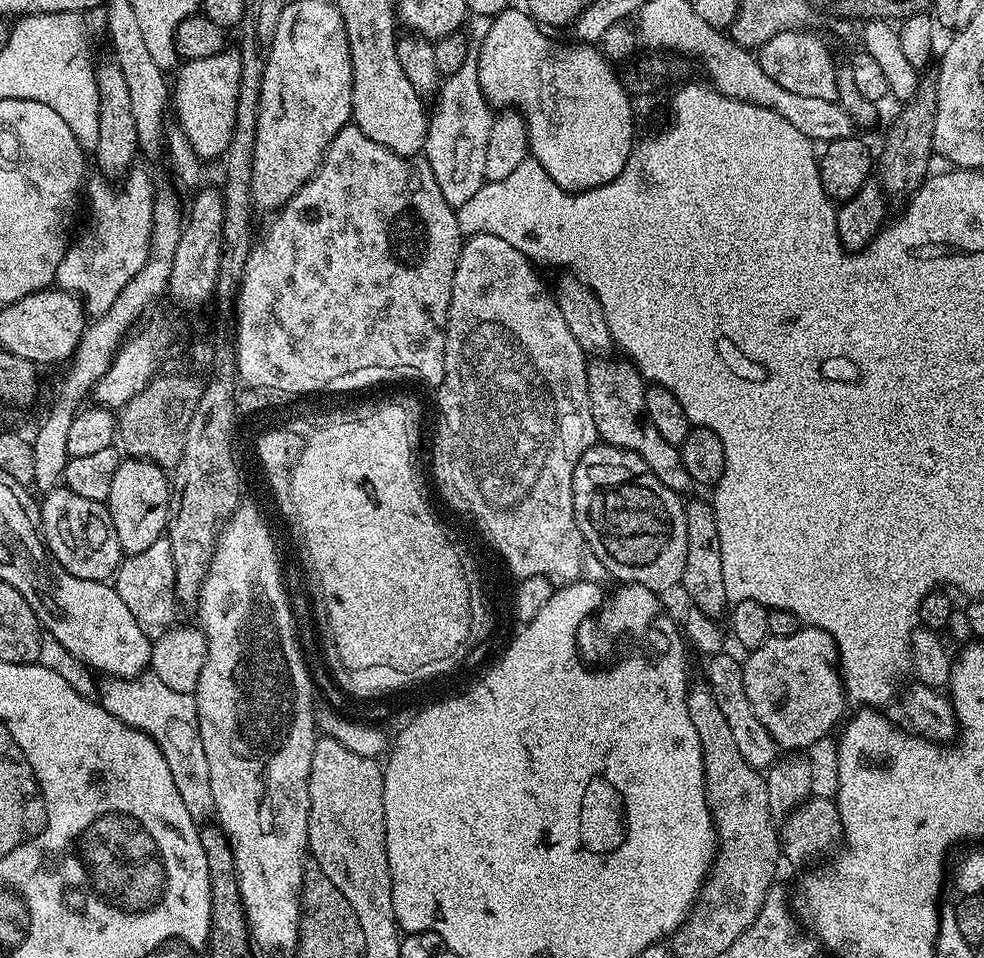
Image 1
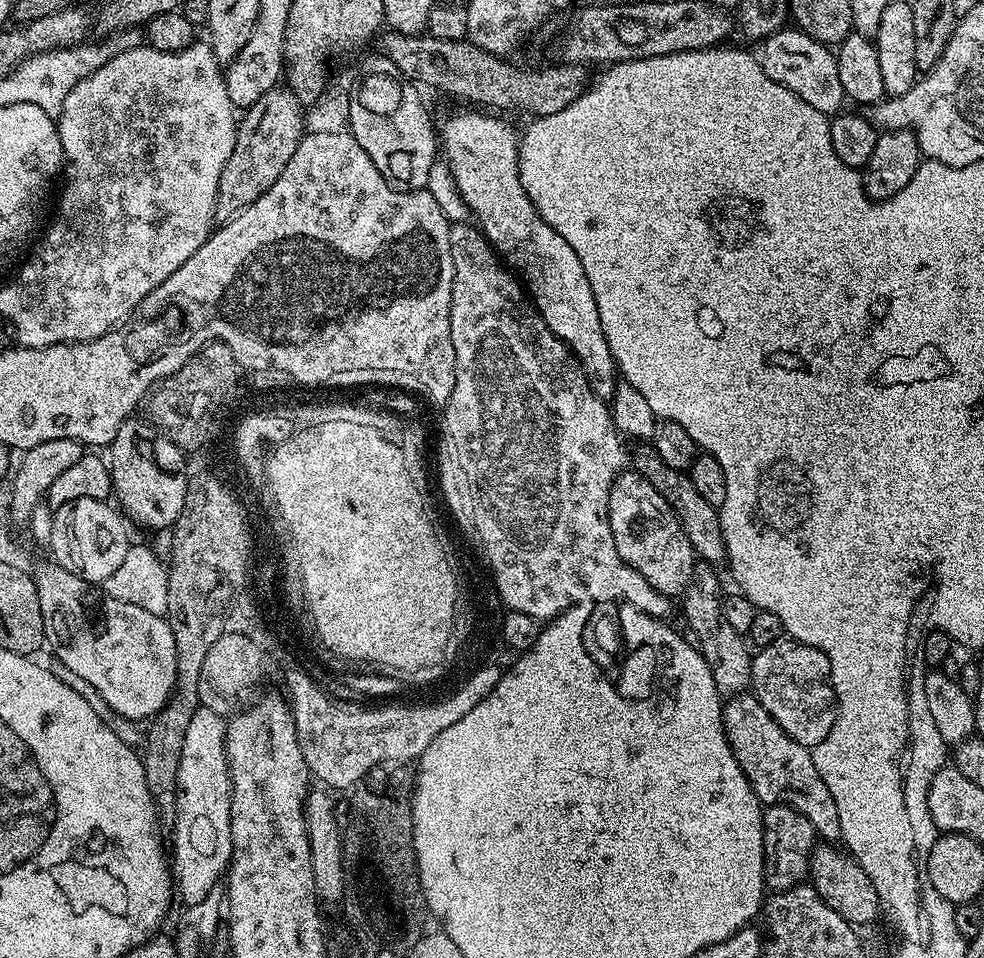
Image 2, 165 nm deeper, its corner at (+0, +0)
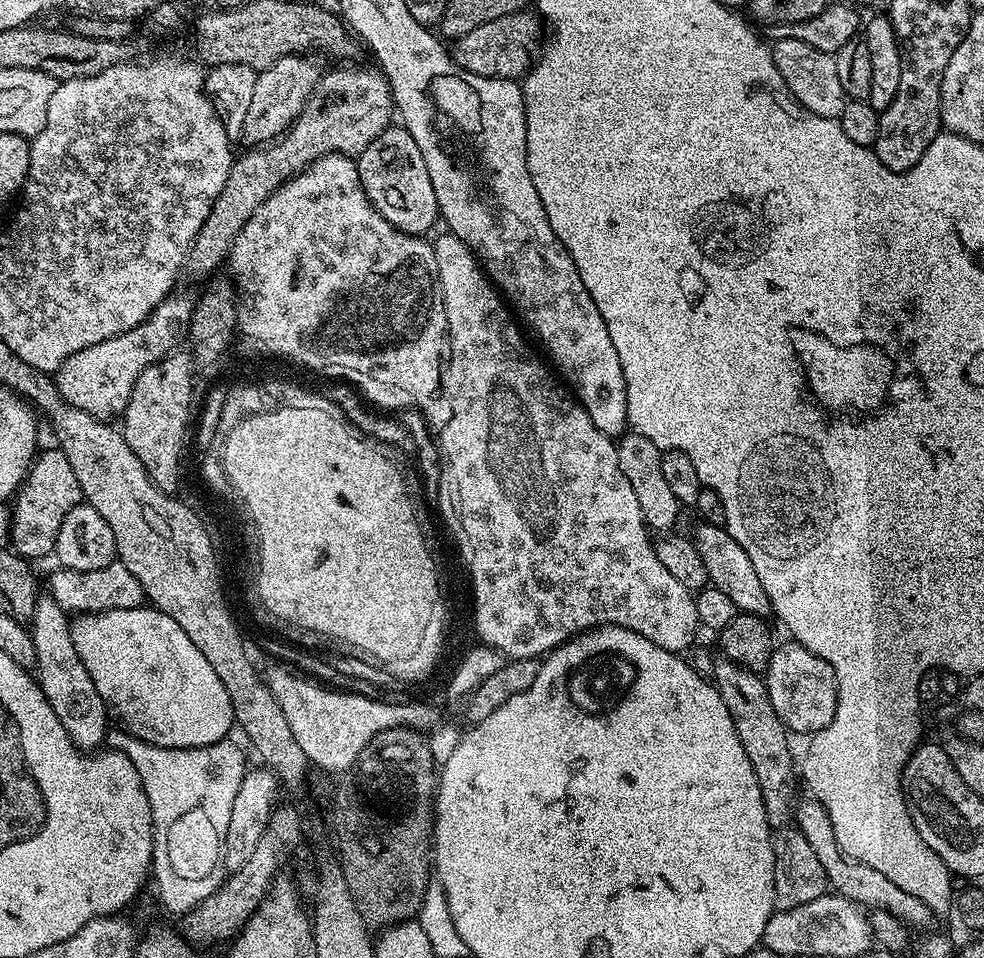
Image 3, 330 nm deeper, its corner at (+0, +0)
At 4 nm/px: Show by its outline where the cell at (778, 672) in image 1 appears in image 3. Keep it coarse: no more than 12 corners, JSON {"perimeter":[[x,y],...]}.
{"perimeter":[[795,642],[773,647],[764,685],[789,733],[830,726],[830,662]]}

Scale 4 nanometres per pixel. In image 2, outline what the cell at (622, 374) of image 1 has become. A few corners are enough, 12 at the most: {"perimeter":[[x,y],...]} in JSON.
{"perimeter":[[651,446],[630,456],[670,502],[692,551],[723,565],[719,511],[687,472],[670,470]]}

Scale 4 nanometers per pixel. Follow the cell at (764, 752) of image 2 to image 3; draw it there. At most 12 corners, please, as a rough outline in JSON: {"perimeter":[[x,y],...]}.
{"perimeter":[[801,799],[795,827],[822,862],[827,887],[912,930],[934,914],[874,866],[838,846],[830,814]]}

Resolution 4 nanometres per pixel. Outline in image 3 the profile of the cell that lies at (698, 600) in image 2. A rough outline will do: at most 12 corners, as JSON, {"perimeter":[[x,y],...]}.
{"perimeter":[[732,660],[710,676],[754,766],[768,826],[798,800],[790,733],[763,679]]}

